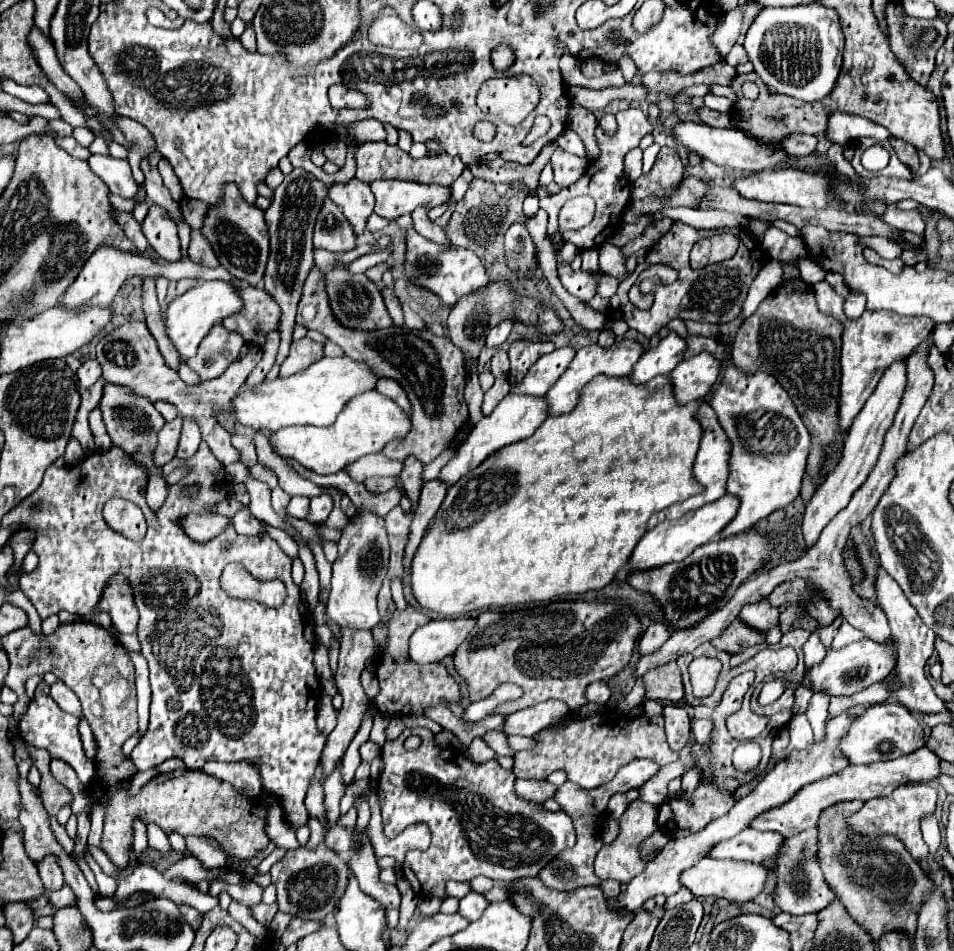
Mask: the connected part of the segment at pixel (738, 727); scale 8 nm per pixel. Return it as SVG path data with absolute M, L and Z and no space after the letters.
M743 704L739 712L727 718L727 730L735 740L753 740L767 726L765 716L757 716L751 712L749 704Z

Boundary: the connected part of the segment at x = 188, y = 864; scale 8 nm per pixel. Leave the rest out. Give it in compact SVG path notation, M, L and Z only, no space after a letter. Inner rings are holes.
M193 856L183 858L181 862L177 862L175 866L171 866L163 874L163 876L169 880L172 880L178 875L189 878L191 882L197 882L197 880L203 880L203 878L205 878L205 880L211 880L211 878L209 878L211 874L209 874L209 872L201 872L199 862L197 862L197 858L193 858Z

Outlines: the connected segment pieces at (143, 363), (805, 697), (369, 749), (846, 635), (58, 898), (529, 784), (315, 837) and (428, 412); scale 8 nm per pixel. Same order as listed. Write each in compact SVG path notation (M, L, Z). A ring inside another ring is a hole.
M129 320L123 326L115 328L111 334L103 336L97 344L97 360L103 368L103 378L107 382L117 384L117 386L127 386L129 390L135 390L135 394L143 394L151 402L159 402L159 400L171 402L171 404L175 404L175 408L179 410L181 416L195 418L201 428L203 440L209 444L209 448L213 450L217 460L221 460L221 464L225 464L225 466L239 462L239 452L231 446L231 436L215 422L213 408L217 406L217 408L231 410L231 398L235 396L239 386L247 380L247 376L257 366L261 356L263 356L263 352L259 346L245 346L245 350L239 354L239 358L219 378L203 382L197 388L191 388L177 376L175 370L165 366L165 360L157 350L157 342L153 340L145 322Z
M799 686L795 693L795 701L792 709L792 717L796 717L802 714L805 714L808 705L809 705L809 700L812 697L813 692L812 690L804 687L804 686ZM811 694L811 696L809 696Z
M371 740L364 743L359 750L362 761L366 761L368 763L371 763L374 760L378 751L380 752L379 747Z
M843 622L841 628L837 630L837 636L835 636L831 648L841 648L841 646L847 646L847 644L857 642L857 640L861 640L861 638L865 638L865 636L863 636L859 630L855 630L855 628L849 626L847 622Z
M67 884L55 892L46 892L46 897L49 903L45 908L41 910L35 910L35 922L41 918L41 916L51 916L55 909L75 904L75 896Z
M517 780L515 790L521 798L531 800L535 804L543 804L545 800L551 800L555 796L557 786L549 784L547 780Z
M311 818L309 822L307 822L307 826L309 826L309 830L311 830L311 838L309 838L309 848L315 848L321 840L323 840L323 824L317 820L317 818Z
M313 268L305 280L303 298L297 308L297 324L323 328L323 334L331 342L341 346L349 358L367 362L367 366L371 366L371 370L375 370L379 378L391 378L403 386L411 402L411 430L407 432L407 438L403 438L403 442L391 442L391 446L385 446L381 450L381 454L385 454L387 458L403 460L407 456L415 456L419 458L419 462L429 464L447 448L463 422L469 418L467 404L463 400L467 378L465 362L461 350L453 346L449 338L439 338L431 332L411 330L407 326L391 326L377 332L343 328L329 308L329 300L325 294L325 274L319 268Z

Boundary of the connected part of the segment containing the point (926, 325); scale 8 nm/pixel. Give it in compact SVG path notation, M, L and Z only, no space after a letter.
M827 282L815 284L813 290L819 310L823 314L837 318L845 326L841 350L841 386L839 386L839 426L841 426L839 432L845 436L847 430L851 428L853 418L859 414L865 400L875 390L883 372L893 362L907 360L921 346L921 342L927 340L927 334L931 334L935 322L931 322L931 318L927 316L899 316L891 312L869 312L869 310L865 310L865 314L859 320L849 320L843 314L839 294L835 294L835 290L827 286Z

